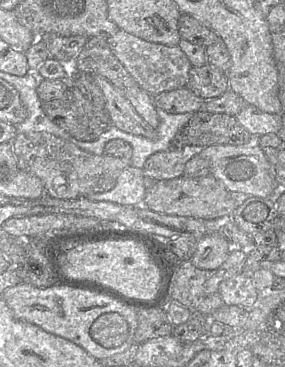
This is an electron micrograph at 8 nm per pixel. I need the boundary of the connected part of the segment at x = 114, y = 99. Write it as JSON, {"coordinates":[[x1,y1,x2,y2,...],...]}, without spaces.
{"coordinates":[[88,75,93,77,104,96,112,126,136,136,147,139,156,138,156,129,150,127,136,112,122,90,112,85,103,76]]}

